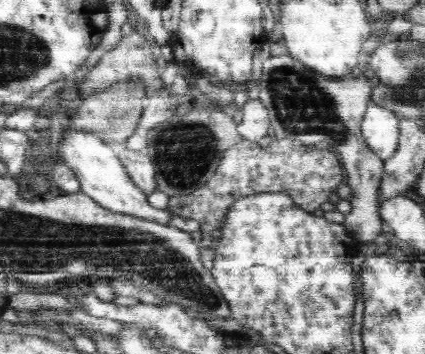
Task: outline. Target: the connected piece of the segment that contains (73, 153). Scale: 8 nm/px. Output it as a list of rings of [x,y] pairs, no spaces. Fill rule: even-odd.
[[[76,129],[61,135],[61,141],[56,143],[61,158],[77,176],[81,184],[81,193],[112,212],[171,225],[172,214],[167,209],[158,209],[148,203],[147,194],[132,182],[130,175],[120,162],[117,148],[102,141],[98,133]]]

